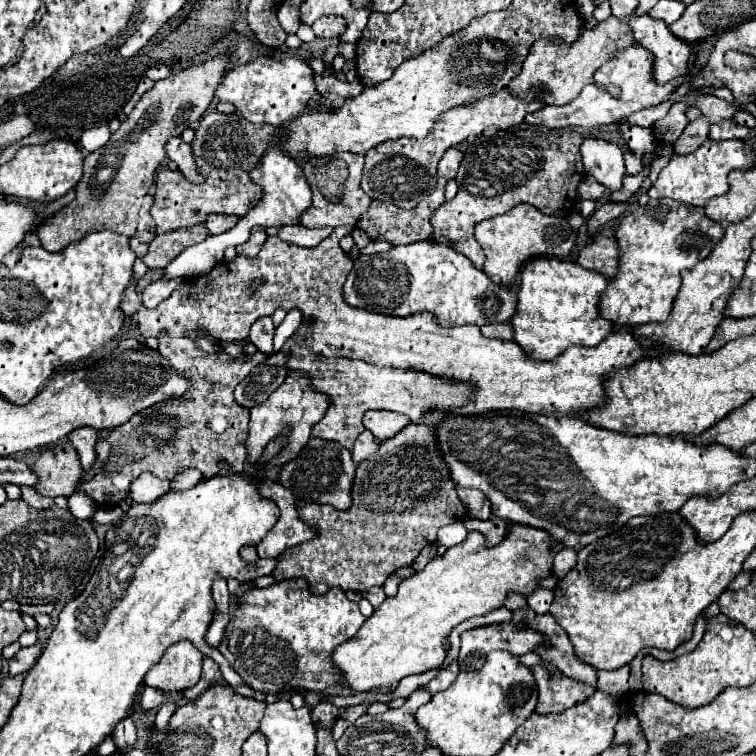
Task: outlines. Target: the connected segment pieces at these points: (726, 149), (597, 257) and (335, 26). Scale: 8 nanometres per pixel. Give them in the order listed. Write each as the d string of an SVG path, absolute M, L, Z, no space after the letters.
M741 139L733 141L705 141L697 151L689 155L673 155L669 165L659 173L657 181L649 187L649 197L669 197L693 207L703 207L711 197L723 195L727 185L727 173L733 169L749 169L755 165L755 149Z
M611 227L601 229L599 235L595 237L595 241L581 249L577 263L585 269L595 269L595 271L607 275L609 279L613 275L617 275L619 247L617 247L613 229Z
M327 15L317 19L311 27L317 37L339 37L345 31L345 21L341 21L337 15Z

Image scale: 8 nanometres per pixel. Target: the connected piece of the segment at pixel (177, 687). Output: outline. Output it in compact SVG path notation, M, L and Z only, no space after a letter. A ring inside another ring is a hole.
M181 641L165 651L163 659L149 669L145 683L163 691L183 691L193 687L201 677L203 655L193 643Z

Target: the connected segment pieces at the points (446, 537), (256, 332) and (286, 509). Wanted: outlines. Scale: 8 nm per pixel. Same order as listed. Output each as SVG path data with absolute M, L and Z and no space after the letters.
M459 519L459 521L455 521L455 523L451 523L451 525L445 525L445 527L439 529L439 533L437 533L437 543L443 545L443 547L455 547L455 545L459 545L461 541L465 541L465 537L467 537L467 529L465 529L463 521Z
M263 315L251 325L249 339L255 343L255 347L267 355L273 355L273 335L275 335L275 325L269 315Z
M263 481L259 493L265 495L265 497L275 499L275 503L281 509L279 521L275 523L273 531L269 531L271 535L265 537L265 541L261 541L257 545L257 553L261 557L277 557L285 549L289 549L293 545L299 545L299 543L305 543L305 541L311 541L317 535L317 527L307 525L299 517L295 497L285 487L281 487L281 483Z

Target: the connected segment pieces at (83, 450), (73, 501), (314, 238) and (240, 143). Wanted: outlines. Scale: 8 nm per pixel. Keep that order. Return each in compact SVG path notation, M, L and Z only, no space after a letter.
M83 427L81 431L73 431L73 435L69 435L69 441L73 443L75 451L79 453L83 471L89 471L89 467L93 467L93 463L97 461L97 455L95 455L97 431L93 431L93 427Z
M75 489L73 495L69 497L69 511L77 519L91 519L97 507L93 507L93 499L89 499L81 489Z
M285 225L279 229L279 237L287 243L299 245L299 247L315 247L321 243L321 239L329 237L333 232L332 227L309 229L303 225Z
M209 111L197 123L197 135L191 143L197 167L205 175L205 183L195 184L187 181L181 171L171 171L169 167L161 167L157 171L155 205L151 215L157 223L157 233L169 233L179 227L193 227L205 223L211 213L227 213L227 215L245 215L261 197L261 187L249 179L249 171L257 165L261 155L267 149L267 141L273 139L271 125L253 125L245 119L237 119L235 115L223 115L217 111Z

